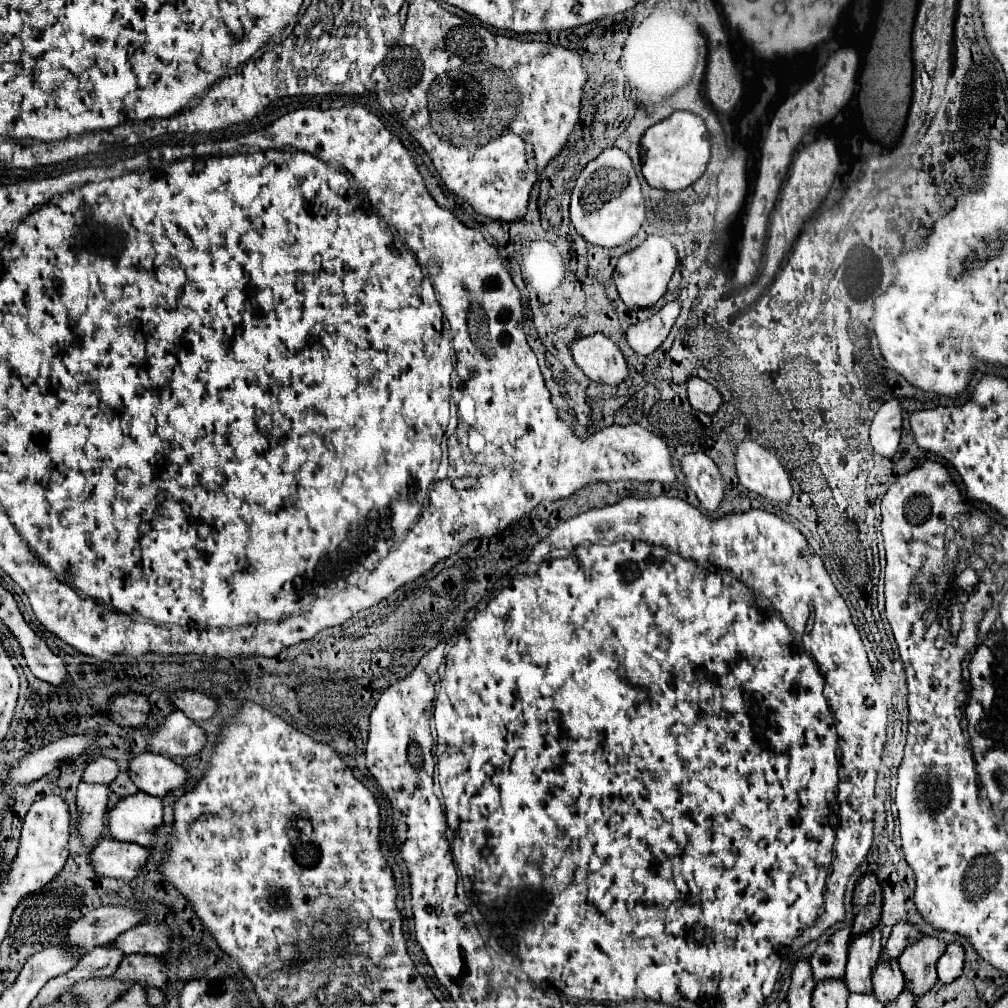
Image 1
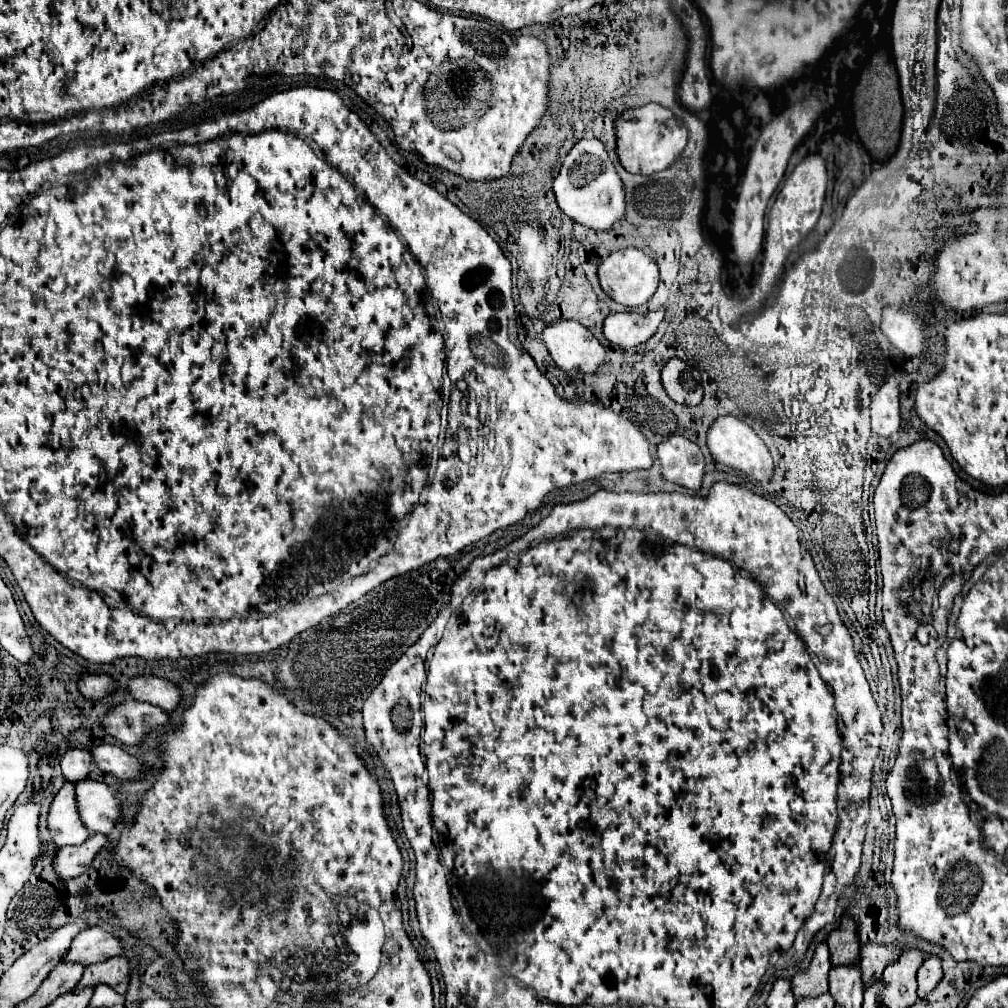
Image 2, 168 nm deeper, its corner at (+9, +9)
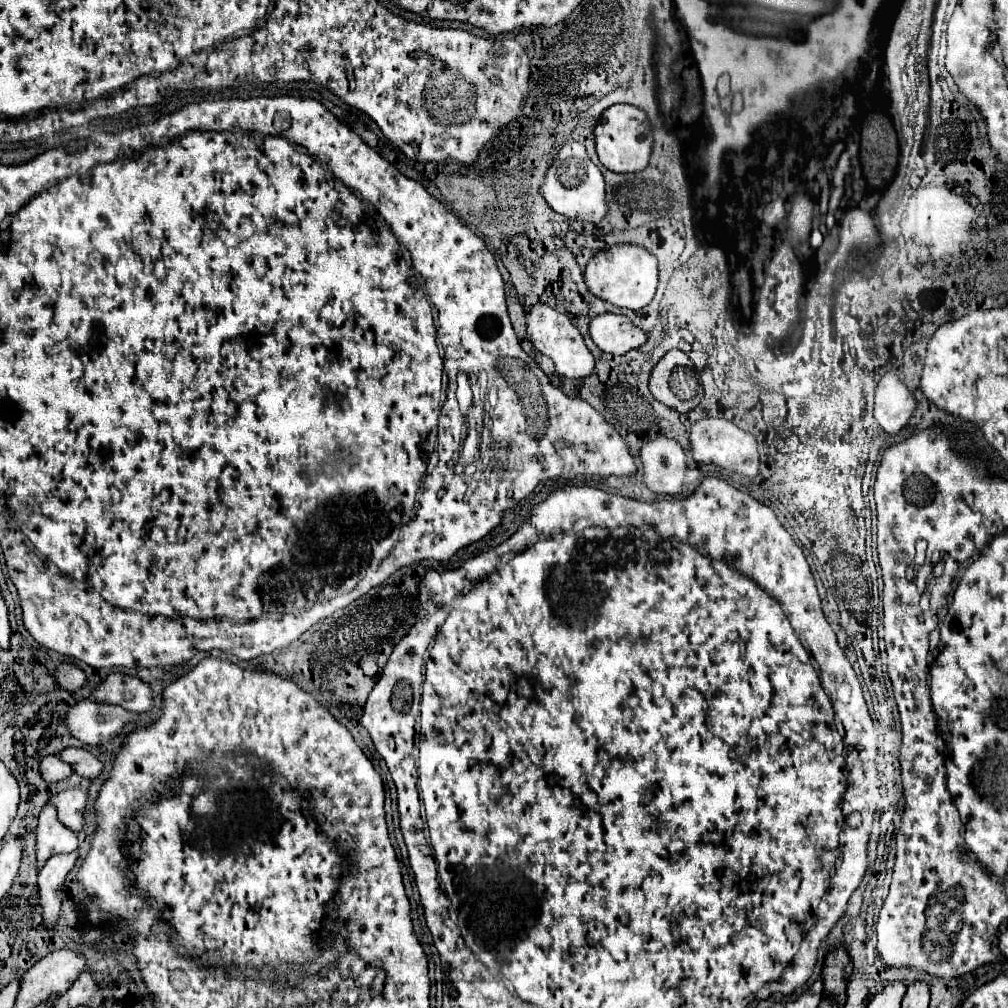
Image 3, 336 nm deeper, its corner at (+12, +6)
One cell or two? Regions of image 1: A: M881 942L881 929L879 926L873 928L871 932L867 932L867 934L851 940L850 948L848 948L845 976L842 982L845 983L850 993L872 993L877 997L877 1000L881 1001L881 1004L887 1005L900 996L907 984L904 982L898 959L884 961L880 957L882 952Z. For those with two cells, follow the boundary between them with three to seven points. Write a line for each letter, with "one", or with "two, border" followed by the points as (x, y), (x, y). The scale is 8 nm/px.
A: two, border (881, 958), (873, 967), (871, 976), (872, 992)

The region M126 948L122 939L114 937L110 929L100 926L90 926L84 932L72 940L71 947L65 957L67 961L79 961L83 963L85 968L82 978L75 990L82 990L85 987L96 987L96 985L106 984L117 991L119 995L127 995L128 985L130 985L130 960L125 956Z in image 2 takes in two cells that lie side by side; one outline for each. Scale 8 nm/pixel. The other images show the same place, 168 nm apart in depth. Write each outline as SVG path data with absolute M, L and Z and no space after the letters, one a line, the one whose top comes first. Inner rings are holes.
M103 925L90 926L72 940L65 960L79 961L87 966L106 961L109 957L124 955L125 952L124 942L114 937L110 929Z
M125 955L109 957L106 961L93 963L84 968L82 978L75 990L82 990L85 987L96 987L106 984L117 991L119 995L127 995L130 985L130 960Z

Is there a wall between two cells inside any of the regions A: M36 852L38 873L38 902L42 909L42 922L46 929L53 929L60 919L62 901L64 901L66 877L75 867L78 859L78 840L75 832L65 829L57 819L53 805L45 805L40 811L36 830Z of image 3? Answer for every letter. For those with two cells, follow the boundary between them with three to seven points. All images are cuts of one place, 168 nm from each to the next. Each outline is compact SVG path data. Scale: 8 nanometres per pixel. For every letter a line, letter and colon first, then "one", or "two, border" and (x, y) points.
A: two, border (76, 851), (56, 853), (45, 863), (40, 871)

